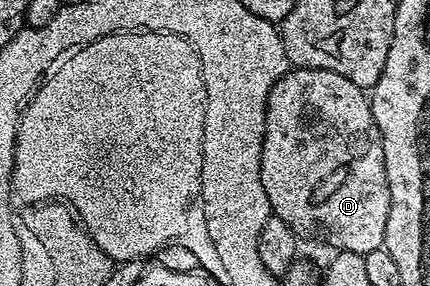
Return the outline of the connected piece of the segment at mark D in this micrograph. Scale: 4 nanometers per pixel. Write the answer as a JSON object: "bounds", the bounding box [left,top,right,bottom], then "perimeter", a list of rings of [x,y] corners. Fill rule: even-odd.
{"bounds":[260,68,390,254],"perimeter":[[[291,68],[272,87],[266,103],[266,118],[264,119],[264,143],[260,151],[260,183],[264,183],[264,195],[268,195],[270,212],[275,217],[284,219],[288,227],[299,239],[306,237],[310,241],[323,241],[331,245],[331,250],[341,251],[347,249],[353,253],[366,254],[383,248],[388,227],[388,211],[390,210],[390,192],[388,191],[388,175],[384,167],[384,147],[380,139],[380,131],[376,127],[376,119],[370,113],[370,99],[367,90],[356,87],[344,75],[335,71],[324,69],[299,69]]]}

